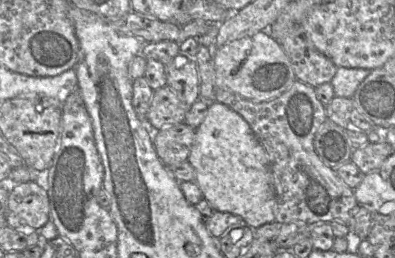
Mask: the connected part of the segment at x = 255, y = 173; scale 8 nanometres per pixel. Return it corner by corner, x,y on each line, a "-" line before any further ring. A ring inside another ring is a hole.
214,100
209,104
203,122
195,130
195,139
187,161
195,170
195,183
214,211
240,216
252,229
276,219
276,196
268,154
247,121
236,111

